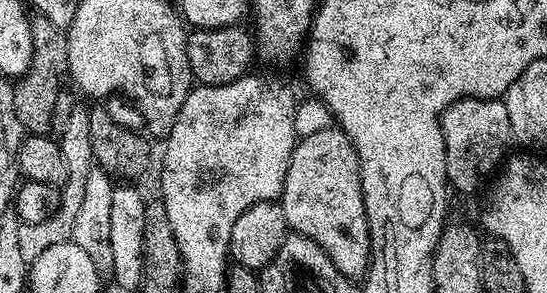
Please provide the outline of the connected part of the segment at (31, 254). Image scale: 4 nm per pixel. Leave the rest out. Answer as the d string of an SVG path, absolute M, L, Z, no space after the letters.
M77 107L70 118L65 121L65 124L60 126L59 133L61 133L59 144L67 169L66 183L60 188L59 211L55 211L55 215L51 215L51 219L47 219L43 223L20 225L19 255L23 255L26 263L32 263L35 259L39 259L39 255L43 255L43 251L47 251L47 247L55 247L55 243L63 243L72 238L75 215L79 212L79 206L83 204L83 191L87 188L87 175L91 175L91 171L95 168L91 151L89 115L84 108Z

